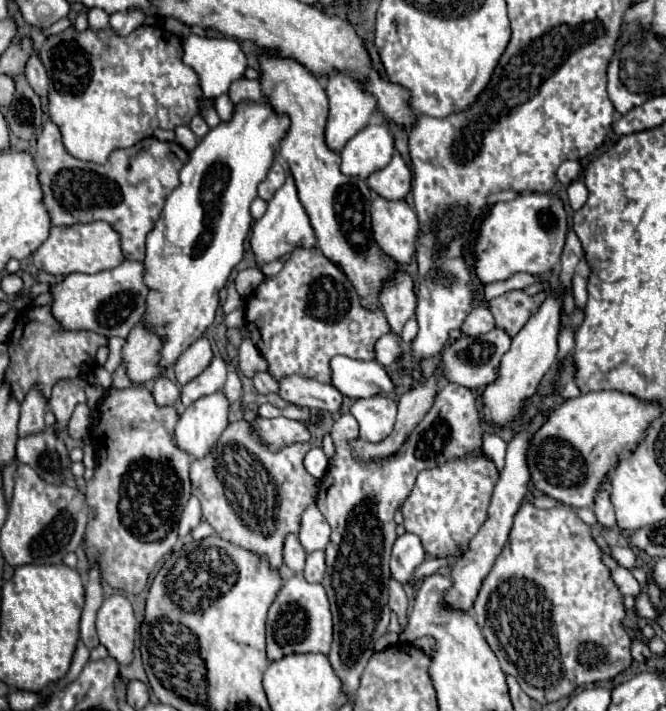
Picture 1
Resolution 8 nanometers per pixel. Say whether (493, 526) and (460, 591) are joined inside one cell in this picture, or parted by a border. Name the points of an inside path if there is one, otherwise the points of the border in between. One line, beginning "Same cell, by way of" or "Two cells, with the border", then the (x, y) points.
Same cell, by way of (486, 560)

